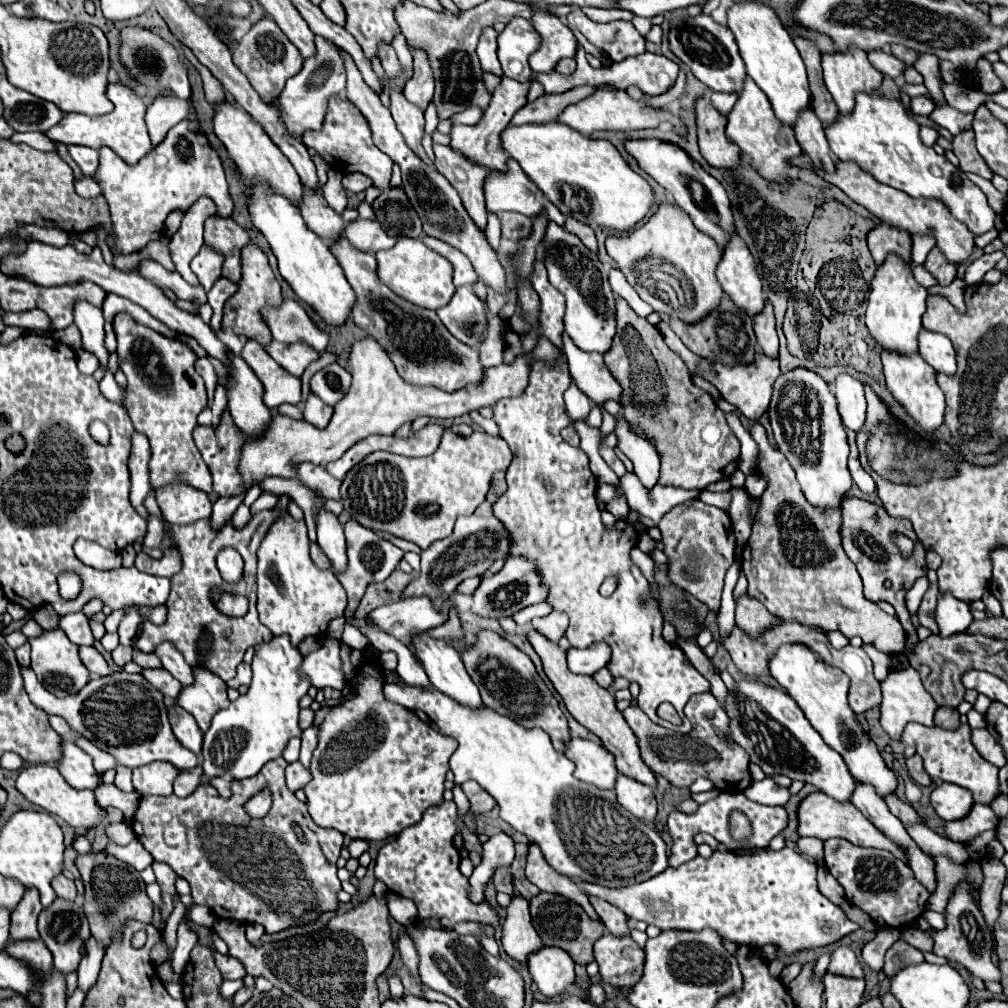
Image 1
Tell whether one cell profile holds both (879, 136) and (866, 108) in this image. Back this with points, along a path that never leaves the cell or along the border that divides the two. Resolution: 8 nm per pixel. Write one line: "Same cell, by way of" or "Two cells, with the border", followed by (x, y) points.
Same cell, by way of (881, 130)

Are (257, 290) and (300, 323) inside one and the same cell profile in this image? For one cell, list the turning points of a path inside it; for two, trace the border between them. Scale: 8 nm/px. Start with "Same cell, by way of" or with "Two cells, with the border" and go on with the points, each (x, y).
Two cells, with the border (273, 339), (268, 325), (264, 322), (261, 311), (266, 306), (280, 306), (280, 304), (283, 304), (283, 298)

